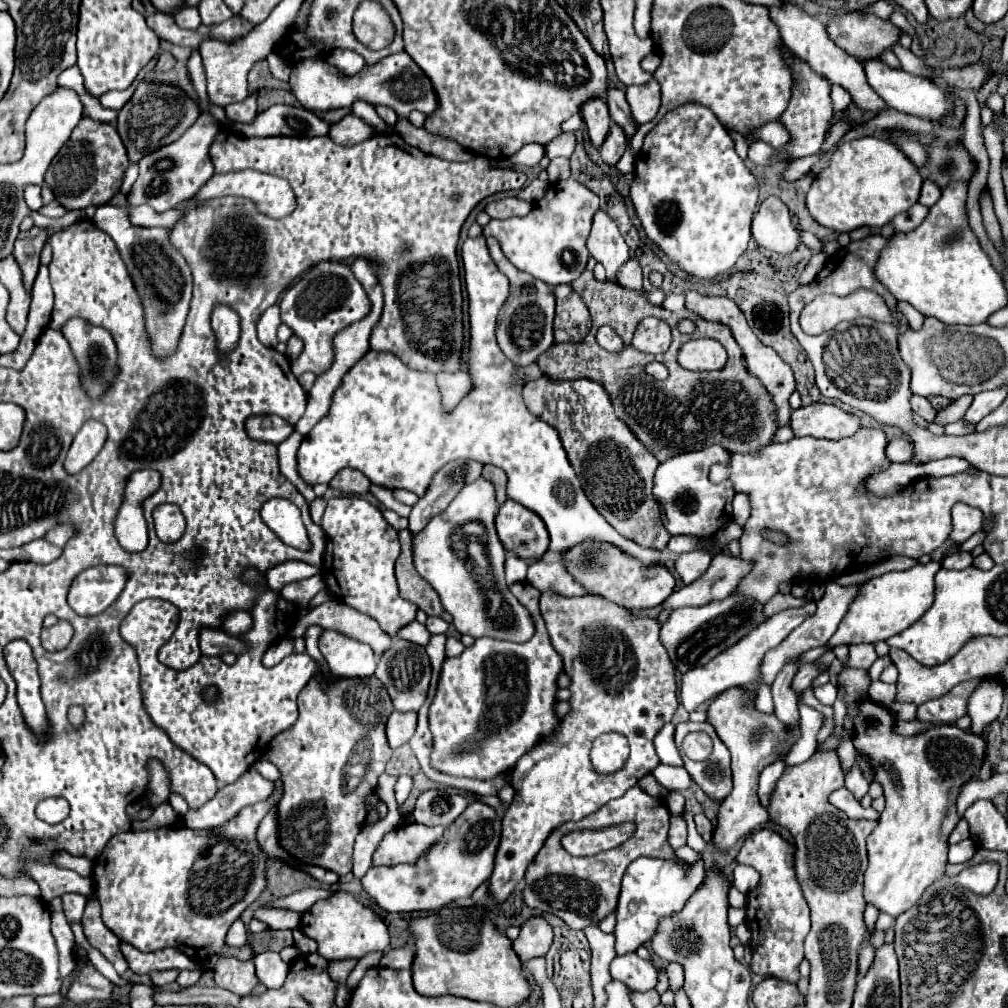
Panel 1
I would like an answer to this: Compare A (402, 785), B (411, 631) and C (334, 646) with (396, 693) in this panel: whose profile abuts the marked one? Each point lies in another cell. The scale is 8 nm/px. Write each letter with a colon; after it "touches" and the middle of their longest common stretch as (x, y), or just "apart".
A: apart
B: touches (411, 641)
C: touches (376, 666)

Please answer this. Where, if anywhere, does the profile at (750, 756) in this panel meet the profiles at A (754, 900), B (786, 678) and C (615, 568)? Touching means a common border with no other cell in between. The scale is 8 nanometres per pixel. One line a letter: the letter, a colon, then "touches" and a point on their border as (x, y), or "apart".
A: touches (752, 832)
B: touches (782, 722)
C: apart

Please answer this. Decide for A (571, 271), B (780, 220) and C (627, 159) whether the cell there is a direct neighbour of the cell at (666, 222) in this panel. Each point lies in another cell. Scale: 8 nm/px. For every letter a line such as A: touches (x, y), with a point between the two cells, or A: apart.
A: apart
B: touches (751, 223)
C: touches (634, 163)

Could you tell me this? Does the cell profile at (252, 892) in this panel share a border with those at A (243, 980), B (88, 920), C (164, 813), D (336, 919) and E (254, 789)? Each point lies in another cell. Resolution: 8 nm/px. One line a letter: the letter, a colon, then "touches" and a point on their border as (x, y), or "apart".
A: touches (236, 957)
B: touches (104, 922)
C: touches (153, 827)
D: apart
E: touches (229, 817)

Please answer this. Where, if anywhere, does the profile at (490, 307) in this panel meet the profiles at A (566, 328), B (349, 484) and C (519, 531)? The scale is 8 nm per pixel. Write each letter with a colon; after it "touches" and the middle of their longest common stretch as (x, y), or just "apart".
A: apart
B: touches (354, 469)
C: touches (536, 515)

